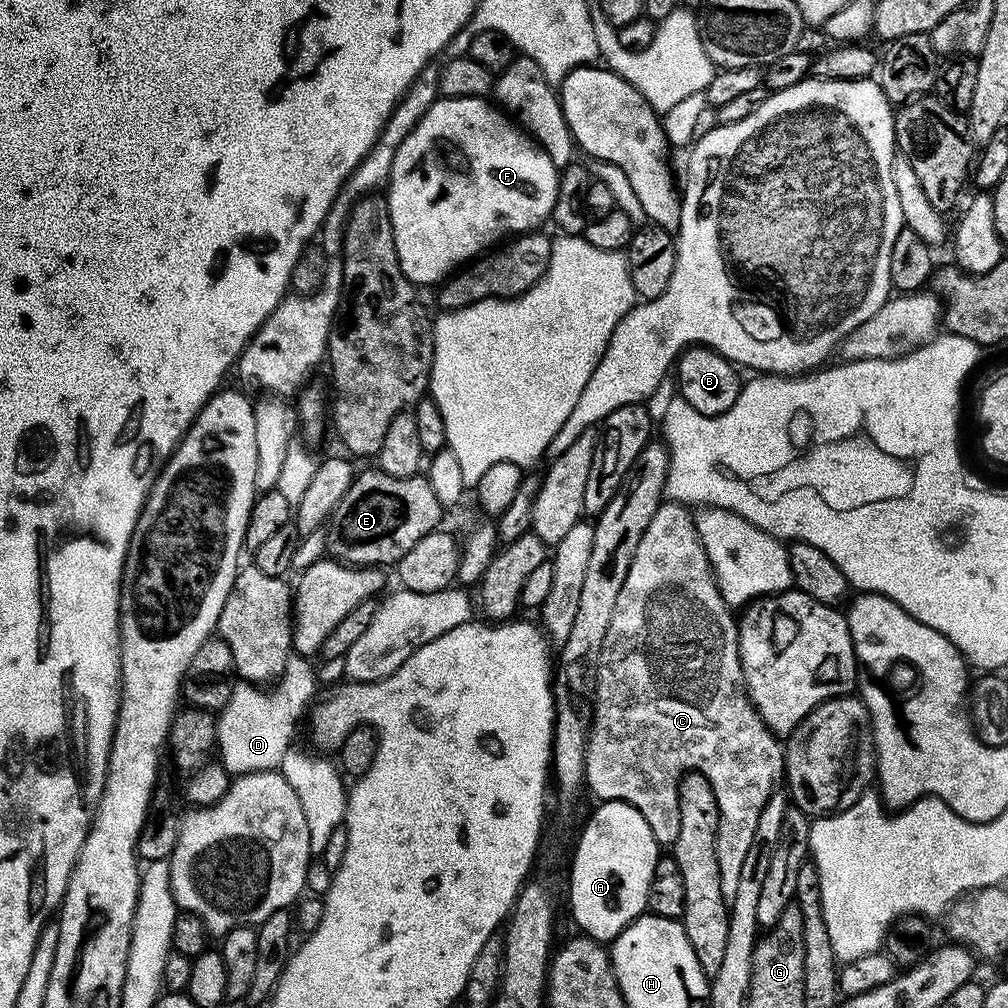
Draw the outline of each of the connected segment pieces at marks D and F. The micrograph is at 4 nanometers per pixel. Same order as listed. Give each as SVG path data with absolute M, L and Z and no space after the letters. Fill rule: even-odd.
M291 655L285 670L275 685L276 691L268 694L262 692L261 687L248 681L237 681L230 700L219 711L216 721L216 738L218 758L230 776L244 775L250 772L273 771L277 769L285 754L290 751L296 724L302 716L307 715L311 702L315 699L314 694L318 686L318 678L312 663L307 657Z
M478 96L474 98L436 99L430 106L430 110L426 110L426 114L420 119L418 126L414 126L414 130L410 130L410 134L402 142L402 146L398 146L398 154L394 154L392 175L388 177L386 185L388 213L394 230L394 246L398 254L400 269L402 274L406 274L406 278L413 286L421 286L420 284L439 285L449 274L455 273L457 269L467 265L473 258L487 253L493 247L491 244L495 240L500 240L503 236L513 235L512 237L515 237L517 234L531 233L528 232L531 228L538 227L543 220L547 221L551 217L554 198L560 181L556 164L550 162L548 155L540 149L539 144L527 132L517 127L499 107L493 106L491 103L488 105L488 102L487 99Z

